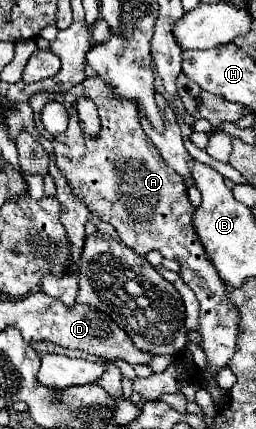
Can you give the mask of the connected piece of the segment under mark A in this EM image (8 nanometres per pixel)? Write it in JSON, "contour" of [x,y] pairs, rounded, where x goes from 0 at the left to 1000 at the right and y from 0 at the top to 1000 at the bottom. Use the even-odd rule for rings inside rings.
{"contour":[[[391,177],[336,182],[328,191],[313,191],[313,200],[289,200],[258,219],[148,214],[109,233],[109,242],[133,256],[133,280],[148,289],[156,317],[188,322],[211,340],[219,387],[242,396],[250,415],[281,434],[281,452],[336,471],[344,490],[375,499],[398,517],[438,522],[477,564],[531,592],[570,597],[586,583],[625,583],[641,601],[688,606],[703,615],[711,653],[758,676],[781,704],[781,779],[813,844],[813,862],[789,872],[789,904],[828,923],[836,946],[852,951],[875,909],[844,895],[836,867],[867,862],[914,825],[938,732],[922,732],[922,713],[906,713],[898,695],[883,690],[844,625],[805,601],[789,564],[758,545],[758,485],[727,452],[727,424],[633,373],[609,340],[594,340],[594,326],[563,312],[547,294],[539,247],[500,238],[492,228],[453,228],[438,200],[422,200]],[[313,228],[352,228],[383,252],[391,308],[375,322],[313,303],[297,256]],[[188,238],[234,238],[242,247],[258,247],[273,284],[250,312],[203,317],[156,294],[156,261]]]}

